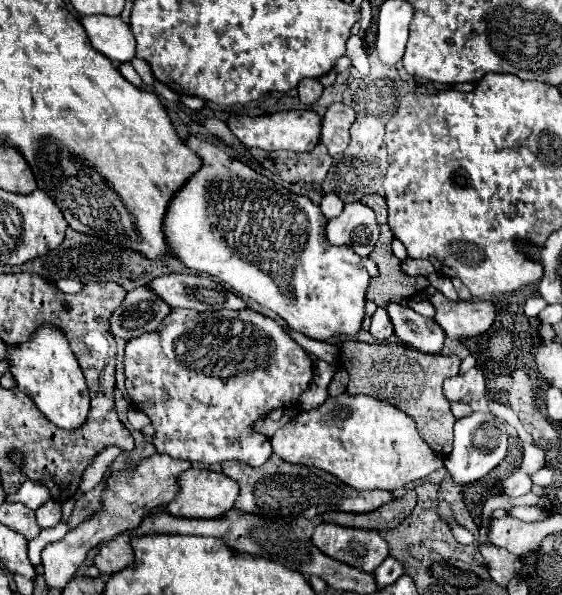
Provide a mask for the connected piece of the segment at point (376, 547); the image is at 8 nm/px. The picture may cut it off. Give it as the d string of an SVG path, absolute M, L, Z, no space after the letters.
M322 522L312 542L330 558L372 574L388 556L388 542L372 530L342 528Z

